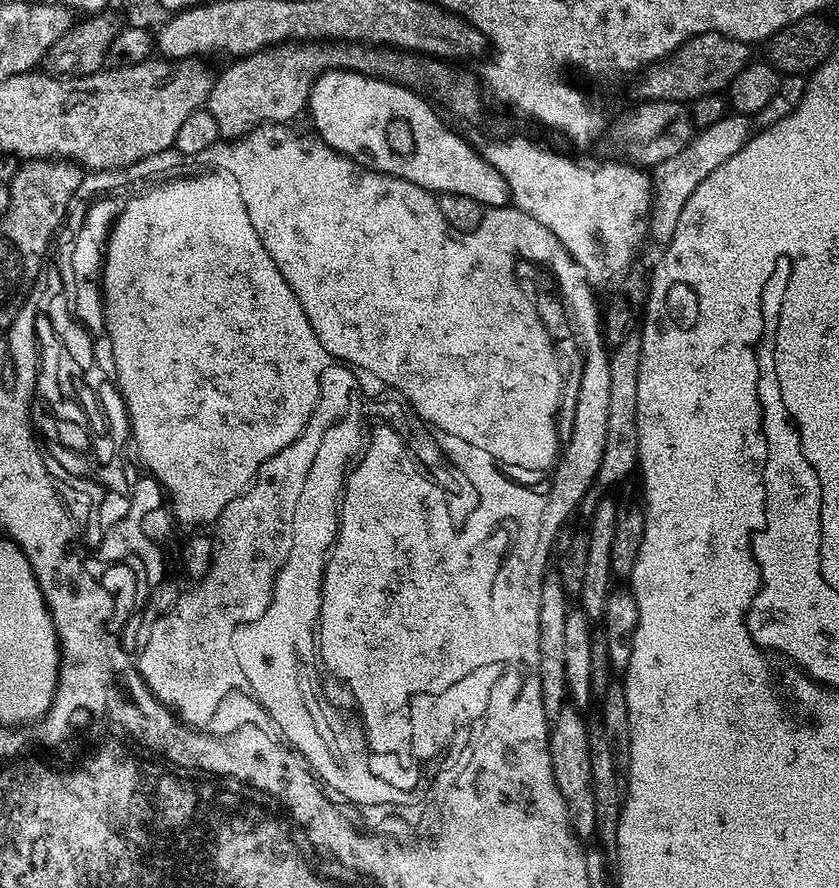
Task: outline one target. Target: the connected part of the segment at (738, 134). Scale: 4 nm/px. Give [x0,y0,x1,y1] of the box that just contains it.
[650,114,754,246]

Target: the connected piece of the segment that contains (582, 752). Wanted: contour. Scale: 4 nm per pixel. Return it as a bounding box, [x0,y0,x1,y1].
[548,710,597,842]

